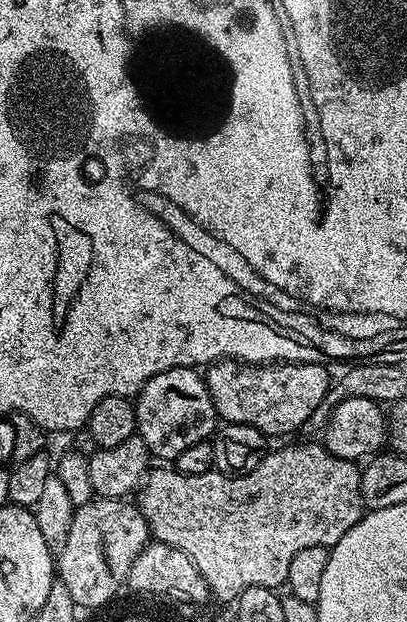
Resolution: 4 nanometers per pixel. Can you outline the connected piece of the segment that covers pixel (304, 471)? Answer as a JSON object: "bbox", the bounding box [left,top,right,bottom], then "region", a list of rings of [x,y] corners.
{"bbox":[138,444,366,603],"region":[[[316,444],[316,446],[284,446],[281,450],[269,449],[268,453],[264,455],[264,459],[258,464],[258,468],[254,468],[254,472],[246,472],[242,476],[234,476],[233,478],[229,474],[219,474],[215,468],[202,476],[186,476],[174,468],[153,469],[138,491],[138,497],[140,497],[138,505],[148,525],[149,535],[155,541],[170,544],[170,548],[178,548],[178,552],[186,552],[186,556],[190,556],[190,560],[194,560],[194,568],[198,568],[198,572],[202,572],[211,597],[213,599],[221,598],[222,601],[230,601],[229,603],[231,603],[233,600],[239,599],[240,594],[246,592],[246,588],[254,588],[255,586],[283,587],[288,581],[290,564],[294,561],[294,556],[298,556],[298,552],[302,552],[302,548],[314,548],[315,546],[330,548],[334,544],[338,544],[338,540],[342,540],[342,536],[346,536],[346,532],[350,532],[350,528],[354,528],[354,524],[358,524],[358,520],[366,513],[366,507],[362,500],[360,471],[361,467],[356,462],[334,456],[320,444]]]}

